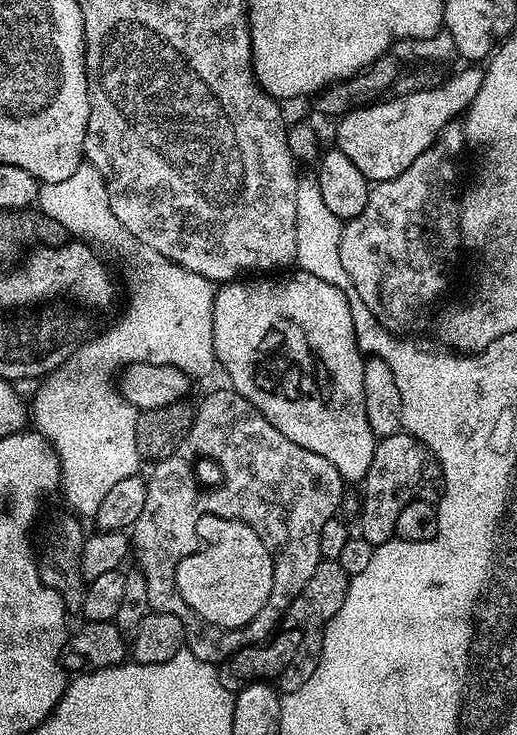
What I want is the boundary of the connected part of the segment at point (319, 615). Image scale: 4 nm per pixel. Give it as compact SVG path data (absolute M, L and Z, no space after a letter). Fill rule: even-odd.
M288 608L282 613L278 631L271 639L231 653L226 669L239 682L267 682L284 694L298 690L302 682L314 674L324 641L324 628L334 617L333 612L292 612Z

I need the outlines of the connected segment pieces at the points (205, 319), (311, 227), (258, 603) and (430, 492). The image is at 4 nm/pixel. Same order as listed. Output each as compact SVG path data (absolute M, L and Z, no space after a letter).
M161 259L156 263L160 264L154 265L152 272L137 274L132 284L136 293L124 317L113 328L106 329L97 340L81 343L68 360L41 383L45 384L41 386L36 401L30 404L31 419L36 419L35 431L51 440L52 447L60 456L60 479L62 493L68 499L67 507L80 518L95 517L98 506L102 506L102 498L106 498L106 494L117 482L122 482L122 478L137 475L139 468L136 467L142 464L136 445L137 409L120 395L111 372L116 367L119 369L130 364L169 364L178 366L178 370L187 376L199 378L210 375L212 368L217 367L212 341L213 281L186 270L181 264L173 264L171 260Z
M301 175L296 182L296 201L298 202L298 214L296 215L296 259L295 263L303 271L312 276L322 278L322 282L330 282L338 290L344 292L344 297L348 300L350 314L354 322L356 331L356 344L361 353L367 354L372 358L385 360L392 356L400 347L400 340L395 340L393 333L385 329L380 321L370 314L366 302L358 298L354 290L354 282L350 282L350 274L342 266L340 257L340 234L342 231L342 222L336 215L327 208L326 201L322 198L322 190L318 182L311 176Z
M204 515L196 523L197 546L179 563L176 590L204 623L240 628L268 603L273 590L272 553L257 532L239 520Z
M401 430L395 436L383 437L376 445L376 457L372 460L370 470L364 476L363 487L368 487L368 493L362 496L362 511L359 513L358 532L368 532L376 540L376 520L381 520L386 514L384 508L384 492L380 487L384 480L393 488L392 496L397 505L408 504L412 500L432 498L437 495L438 485L442 480L440 465L436 463L436 457L431 455L427 448L414 436Z

